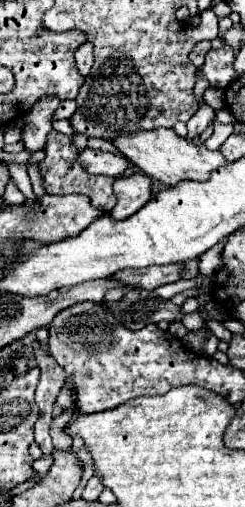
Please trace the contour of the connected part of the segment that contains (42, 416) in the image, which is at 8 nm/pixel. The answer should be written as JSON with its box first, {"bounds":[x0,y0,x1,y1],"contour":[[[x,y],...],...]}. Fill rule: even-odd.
{"bounds":[35,346,65,454],"contour":[[[35,346],[35,358],[37,358],[37,366],[41,368],[41,380],[35,390],[35,404],[39,408],[39,420],[35,422],[35,442],[41,446],[43,454],[51,454],[53,452],[53,444],[51,444],[51,436],[49,436],[49,426],[53,420],[51,408],[53,408],[53,402],[55,402],[59,390],[63,388],[65,372],[53,360],[53,356],[47,354],[39,346]]]}

